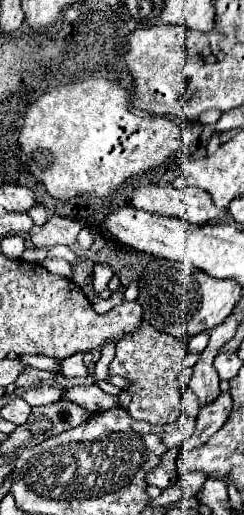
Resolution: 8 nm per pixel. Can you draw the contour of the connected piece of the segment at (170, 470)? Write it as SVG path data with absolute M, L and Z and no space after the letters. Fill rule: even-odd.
M173 448L173 450L165 452L163 458L161 458L161 464L159 464L153 472L147 474L145 482L147 482L147 484L153 484L153 486L157 486L157 488L161 488L161 490L173 486L175 480L177 480L177 476L179 476L179 474L177 474L177 466L175 466L177 452L179 452L179 448Z

